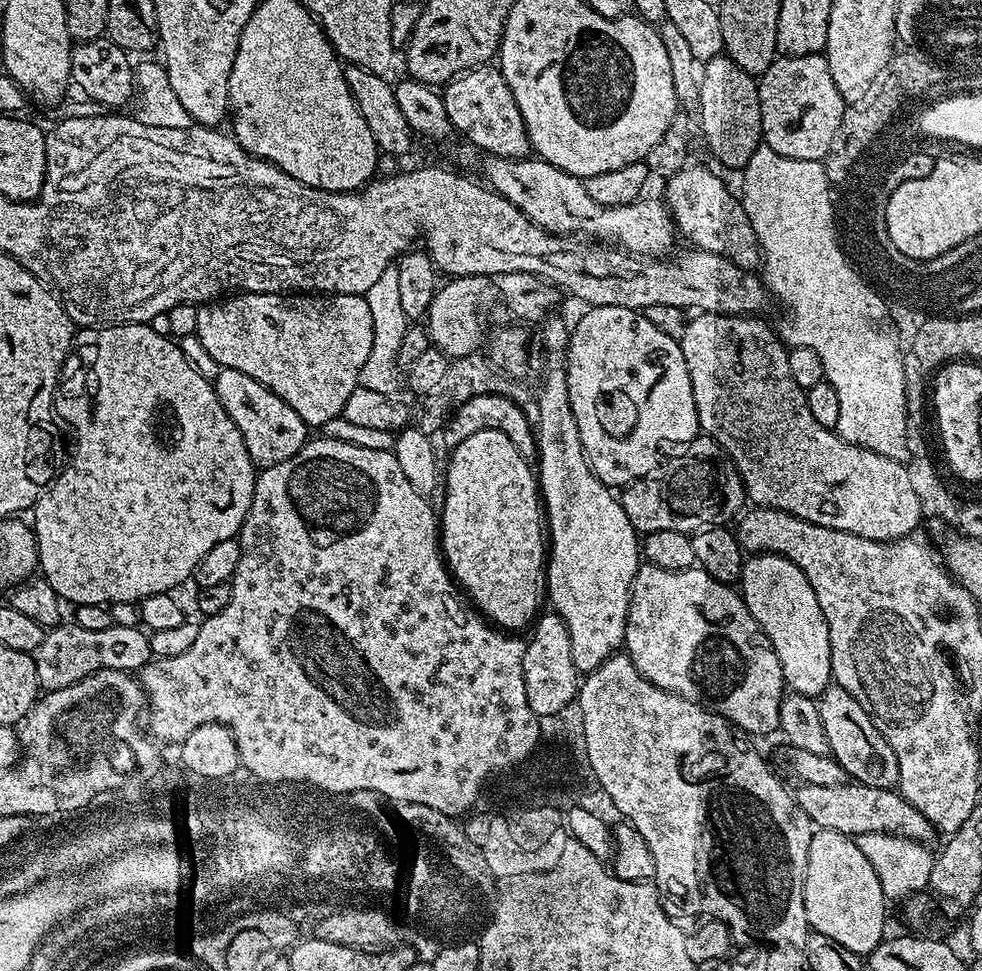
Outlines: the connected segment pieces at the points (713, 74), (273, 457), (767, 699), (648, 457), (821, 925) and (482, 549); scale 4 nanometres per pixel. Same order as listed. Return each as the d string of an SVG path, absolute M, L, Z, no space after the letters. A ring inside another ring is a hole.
M721 54L703 61L698 83L700 128L713 158L728 168L743 169L754 150L762 144L757 77L742 70L742 66L735 64L726 54Z
M220 368L217 373L214 376L214 387L218 402L222 402L222 410L230 414L234 426L238 426L246 442L246 450L257 469L278 466L278 462L294 458L294 454L298 454L298 450L302 450L302 446L308 443L309 425L304 424L294 409L278 398L278 394L262 386L262 382L250 378L250 374L242 374L242 370Z
M641 563L632 583L632 595L628 597L628 621L626 622L622 648L632 660L634 667L647 680L654 682L654 686L658 686L662 690L670 690L682 698L690 698L690 702L698 702L702 707L709 708L712 712L717 712L719 716L726 718L734 726L738 726L742 731L751 734L753 737L764 736L767 732L775 733L779 729L778 710L782 706L786 695L786 685L782 674L782 666L778 662L778 654L774 654L772 643L768 641L766 634L750 614L750 610L745 606L744 598L739 591L733 585L718 582L710 574L703 572L699 566L683 568L677 572L667 572L653 564Z
M598 306L589 307L588 312L580 321L576 328L571 329L568 337L568 347L566 349L566 371L568 374L568 389L570 390L570 406L574 410L574 418L578 422L578 434L584 447L584 456L588 460L588 465L592 468L592 473L597 476L603 484L607 484L613 490L623 489L625 484L633 484L635 480L643 480L655 473L656 451L660 444L680 444L687 446L691 440L696 439L700 432L698 422L698 410L694 406L694 390L690 386L690 374L686 370L686 358L682 358L680 341L670 338L670 334L662 334L654 322L650 322L644 316L643 311L634 308L623 308L622 306Z
M829 828L813 831L804 875L804 905L809 929L834 938L846 950L867 954L885 939L882 886L853 837L846 834Z
M478 430L478 434L470 434L470 438L466 438L466 442L451 449L450 456L452 456L452 461L449 464L447 461L446 464L448 493L444 496L444 516L442 512L442 555L447 567L450 569L451 575L458 581L459 587L465 593L468 591L472 595L473 602L481 608L479 611L493 625L504 630L516 630L512 628L524 627L527 629L537 619L538 613L541 611L541 609L539 610L540 603L545 603L546 600L546 532L542 527L542 496L538 491L538 480L534 475L533 465L525 462L522 454L518 454L518 450L514 450L514 442L510 442L510 438L506 438L506 434L502 434L498 430Z

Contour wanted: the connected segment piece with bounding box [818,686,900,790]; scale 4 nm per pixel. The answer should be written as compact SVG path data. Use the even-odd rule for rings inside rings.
M829 686L818 698L818 703L822 714L822 730L826 730L828 751L842 766L845 777L871 788L895 789L900 782L898 758L894 750L890 750L890 742L886 742L878 726L874 726L870 714L866 714L860 703L839 686Z

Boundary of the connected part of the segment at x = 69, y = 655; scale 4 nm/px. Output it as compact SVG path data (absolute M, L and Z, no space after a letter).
M64 622L45 631L42 646L32 653L36 667L36 677L44 692L62 690L74 686L82 678L103 668L113 668L119 672L139 673L153 659L148 641L149 633L143 627L120 626L113 623L106 630L82 630L74 622Z

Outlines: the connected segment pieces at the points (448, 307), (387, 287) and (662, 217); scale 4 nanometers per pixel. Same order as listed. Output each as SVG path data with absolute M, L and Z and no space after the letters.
M503 272L493 276L453 276L437 287L434 298L428 307L426 327L429 341L442 350L449 358L458 356L471 356L481 351L486 336L480 333L480 308L492 316L504 316L509 312L512 316L536 316L540 308L552 308L562 297L561 289L551 282L545 282L532 272Z
M393 262L382 270L381 277L370 286L364 297L370 309L371 325L374 326L374 337L370 346L369 357L365 365L359 370L358 385L382 392L388 395L395 395L397 388L402 384L402 372L398 362L399 347L402 346L403 335L410 326L408 316L403 313L402 301L399 300L399 263Z
M489 155L483 159L480 164L483 183L518 206L526 218L547 232L554 232L557 236L575 234L596 242L611 242L626 252L645 258L660 258L673 251L674 225L663 199L641 198L633 204L603 208L594 202L594 198L590 198L590 194L586 194L581 177L572 176L550 162L539 158L507 160L505 156Z

